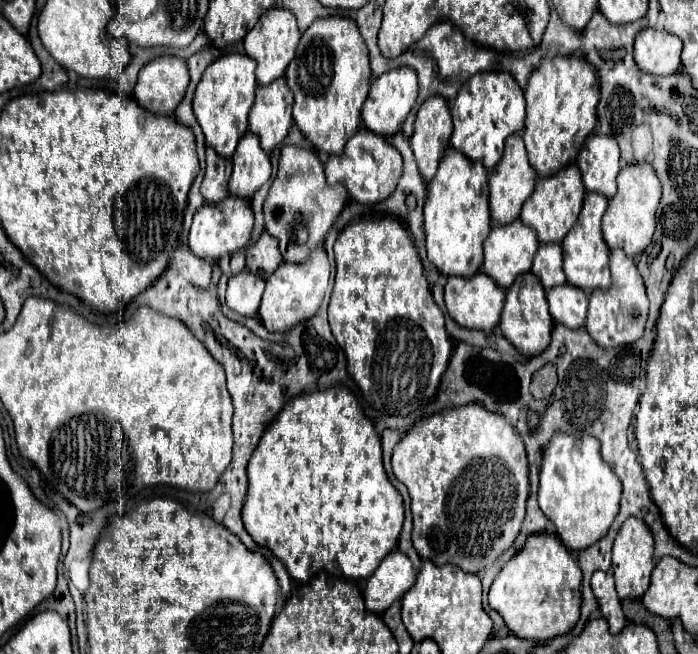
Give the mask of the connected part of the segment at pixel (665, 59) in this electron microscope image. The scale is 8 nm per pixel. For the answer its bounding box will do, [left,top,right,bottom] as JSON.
[634,28,682,76]

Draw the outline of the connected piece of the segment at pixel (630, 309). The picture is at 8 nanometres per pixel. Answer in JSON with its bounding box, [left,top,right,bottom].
[584,250,648,348]

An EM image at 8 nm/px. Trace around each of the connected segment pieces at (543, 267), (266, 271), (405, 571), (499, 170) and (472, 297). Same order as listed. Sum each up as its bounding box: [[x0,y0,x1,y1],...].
[[532,244,564,290],[246,230,282,278],[364,550,416,614],[488,134,536,224],[444,272,506,332]]

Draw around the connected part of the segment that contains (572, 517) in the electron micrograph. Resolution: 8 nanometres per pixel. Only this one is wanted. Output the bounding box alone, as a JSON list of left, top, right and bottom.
[538,432,622,550]

